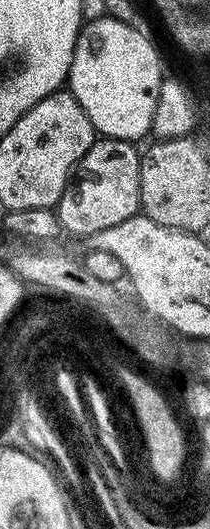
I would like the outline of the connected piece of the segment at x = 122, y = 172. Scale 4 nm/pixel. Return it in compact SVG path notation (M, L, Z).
M96 137L95 142L76 164L63 194L57 203L59 225L63 230L86 240L121 220L129 220L140 213L141 176L139 160L141 150L136 143L116 138Z

